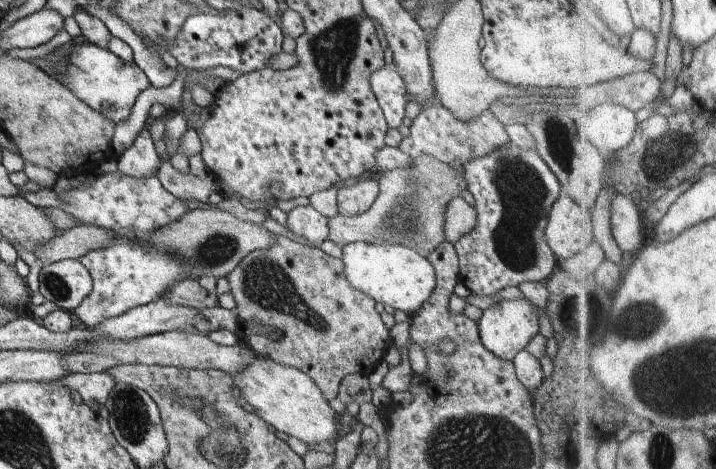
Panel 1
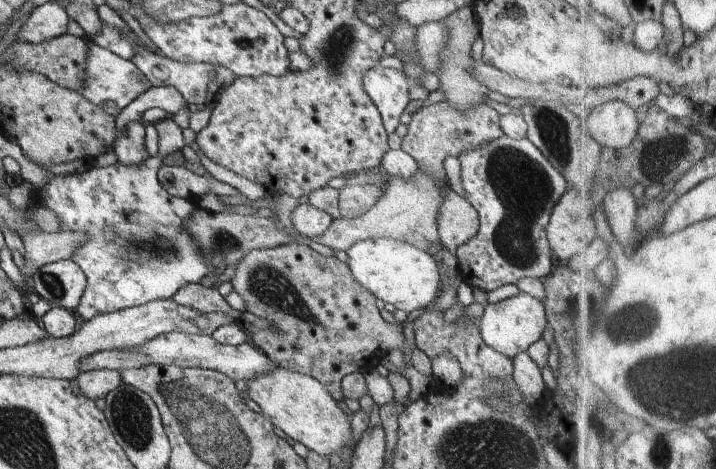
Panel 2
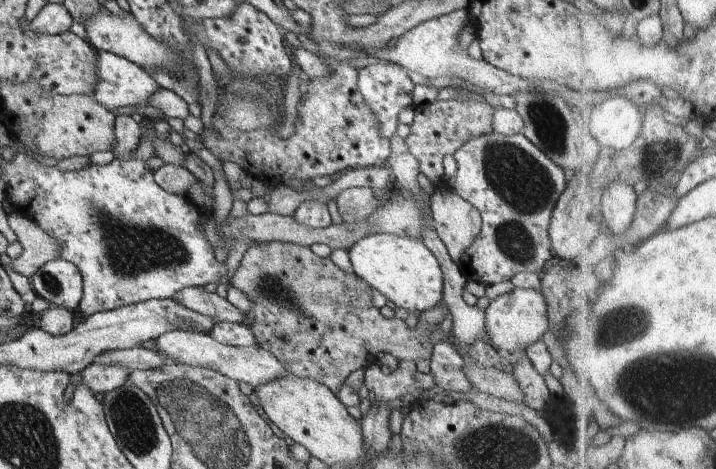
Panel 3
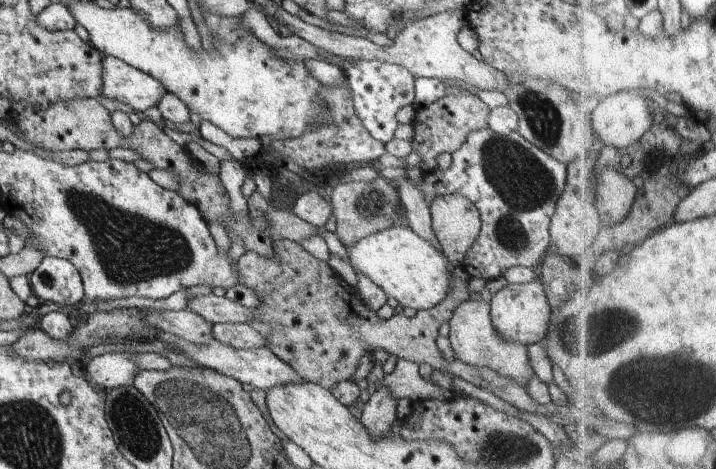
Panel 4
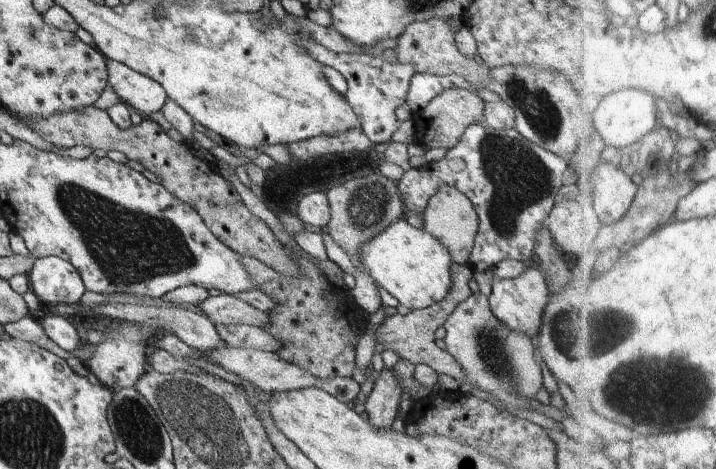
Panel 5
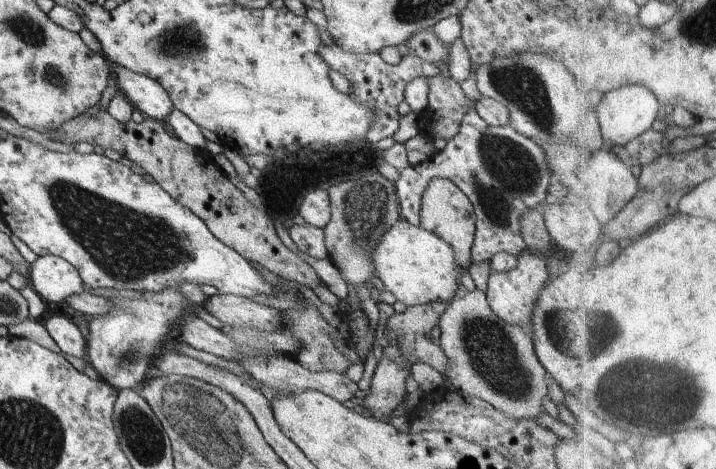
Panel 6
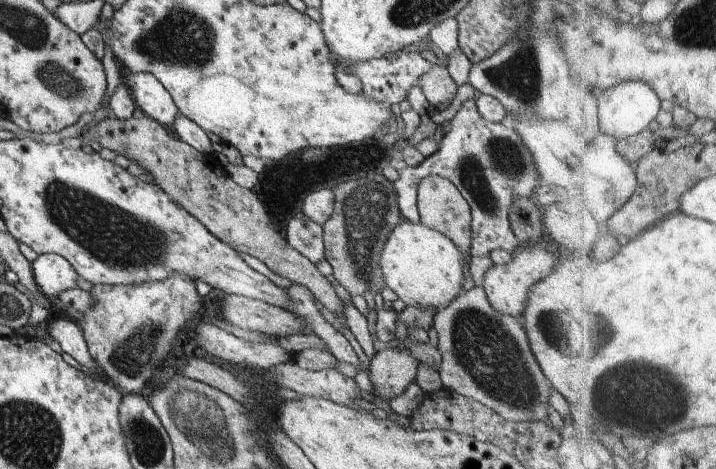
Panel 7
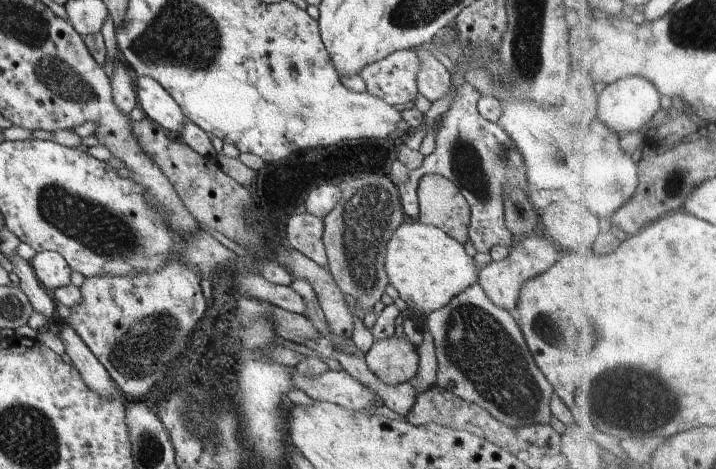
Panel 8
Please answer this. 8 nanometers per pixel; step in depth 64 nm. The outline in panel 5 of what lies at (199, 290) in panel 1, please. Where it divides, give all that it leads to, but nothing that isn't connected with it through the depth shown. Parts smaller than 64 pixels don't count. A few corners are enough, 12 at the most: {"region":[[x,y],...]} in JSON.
{"region":[[226,293],[197,306],[216,324],[269,323],[261,311]]}

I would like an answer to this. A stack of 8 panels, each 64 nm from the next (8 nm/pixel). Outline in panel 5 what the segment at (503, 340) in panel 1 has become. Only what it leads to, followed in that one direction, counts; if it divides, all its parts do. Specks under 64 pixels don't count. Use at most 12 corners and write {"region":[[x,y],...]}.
{"region":[[535,260],[494,280],[493,315],[533,341],[551,292]]}

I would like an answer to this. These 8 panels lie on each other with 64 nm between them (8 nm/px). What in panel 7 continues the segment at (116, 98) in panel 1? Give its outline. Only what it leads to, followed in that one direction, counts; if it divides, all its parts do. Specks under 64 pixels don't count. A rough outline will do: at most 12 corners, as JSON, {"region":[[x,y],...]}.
{"region":[[150,73],[122,77],[135,105],[170,126],[179,112]]}

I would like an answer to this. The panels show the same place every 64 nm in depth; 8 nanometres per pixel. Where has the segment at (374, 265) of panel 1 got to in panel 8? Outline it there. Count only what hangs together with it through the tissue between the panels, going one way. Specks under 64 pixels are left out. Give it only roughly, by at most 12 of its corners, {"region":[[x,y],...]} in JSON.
{"region":[[405,220],[385,273],[414,313],[440,310],[479,277],[464,245]]}

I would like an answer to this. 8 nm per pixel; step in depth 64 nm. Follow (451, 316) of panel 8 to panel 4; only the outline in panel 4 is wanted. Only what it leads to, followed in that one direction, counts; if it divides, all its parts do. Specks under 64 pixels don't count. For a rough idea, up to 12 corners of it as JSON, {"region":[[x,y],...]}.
{"region":[[462,301],[448,323],[456,359],[521,385],[534,374],[527,346],[503,341],[489,304]]}

